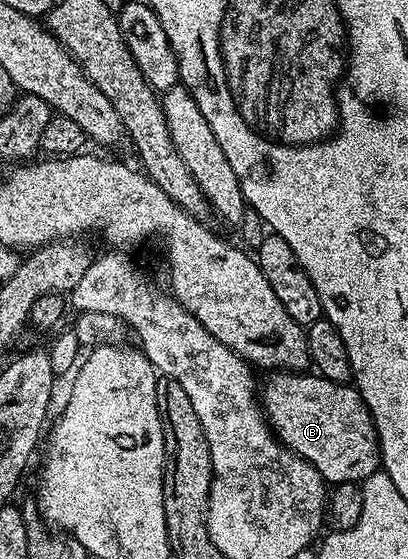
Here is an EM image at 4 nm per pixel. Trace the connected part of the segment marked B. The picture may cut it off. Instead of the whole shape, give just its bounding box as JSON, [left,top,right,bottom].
[263,371,380,486]

